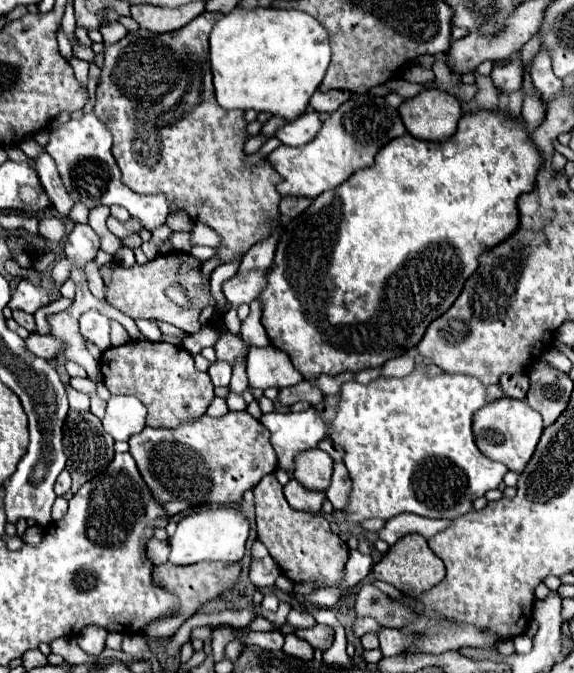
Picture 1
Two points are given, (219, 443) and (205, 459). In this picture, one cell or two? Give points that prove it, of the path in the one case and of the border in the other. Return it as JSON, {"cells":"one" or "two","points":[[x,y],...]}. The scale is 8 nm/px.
{"cells":"one","points":[[212,452]]}

